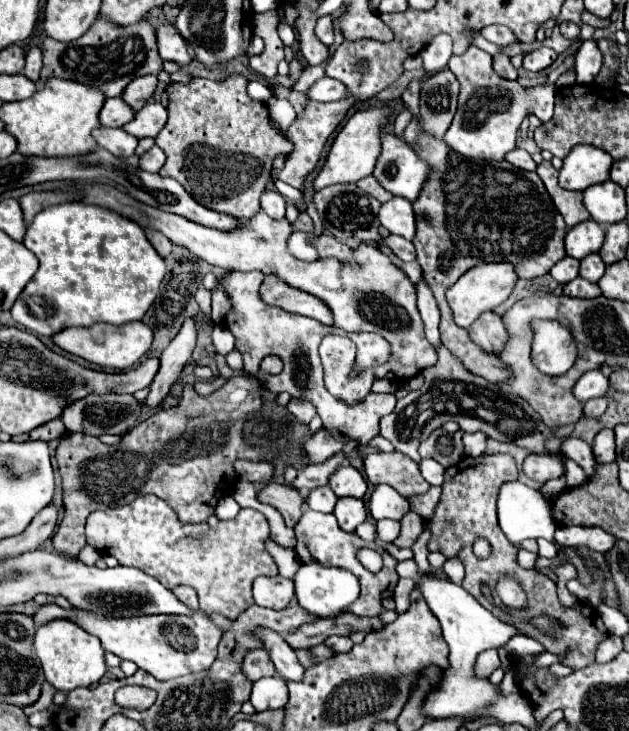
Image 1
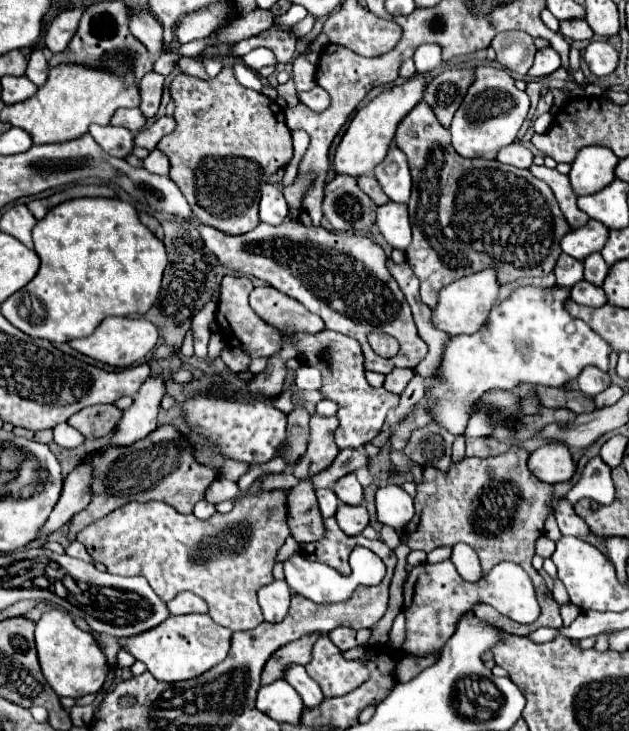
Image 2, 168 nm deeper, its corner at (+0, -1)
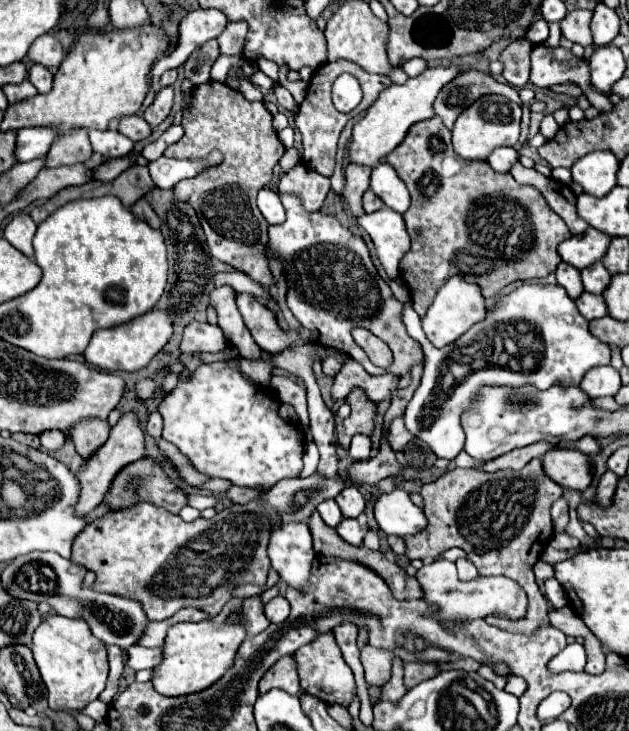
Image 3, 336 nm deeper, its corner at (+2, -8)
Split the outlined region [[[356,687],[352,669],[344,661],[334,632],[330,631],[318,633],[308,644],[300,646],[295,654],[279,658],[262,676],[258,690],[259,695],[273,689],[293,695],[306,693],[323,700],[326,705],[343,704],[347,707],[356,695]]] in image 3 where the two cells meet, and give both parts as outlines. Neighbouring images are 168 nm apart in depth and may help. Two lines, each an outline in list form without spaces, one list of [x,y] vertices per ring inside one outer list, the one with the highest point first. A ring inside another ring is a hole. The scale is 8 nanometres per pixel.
[[[333,631],[318,633],[308,644],[300,646],[293,654],[299,676],[301,693],[316,696],[324,704],[343,704],[347,707],[356,695],[356,683],[352,669],[344,661],[341,649],[336,643]]]
[[[293,655],[279,658],[262,676],[258,688],[259,695],[266,694],[273,689],[280,689],[293,695],[301,694],[299,676]]]

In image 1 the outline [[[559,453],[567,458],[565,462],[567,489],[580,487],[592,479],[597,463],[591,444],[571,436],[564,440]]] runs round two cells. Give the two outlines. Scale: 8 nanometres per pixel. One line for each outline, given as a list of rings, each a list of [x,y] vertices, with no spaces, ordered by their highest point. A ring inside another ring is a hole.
[[[568,437],[562,443],[559,453],[566,456],[567,459],[572,459],[586,473],[587,481],[590,481],[594,476],[597,466],[592,450],[592,445],[585,440],[576,437]]]
[[[566,459],[565,477],[567,489],[573,489],[582,486],[587,482],[586,473],[572,459]]]

